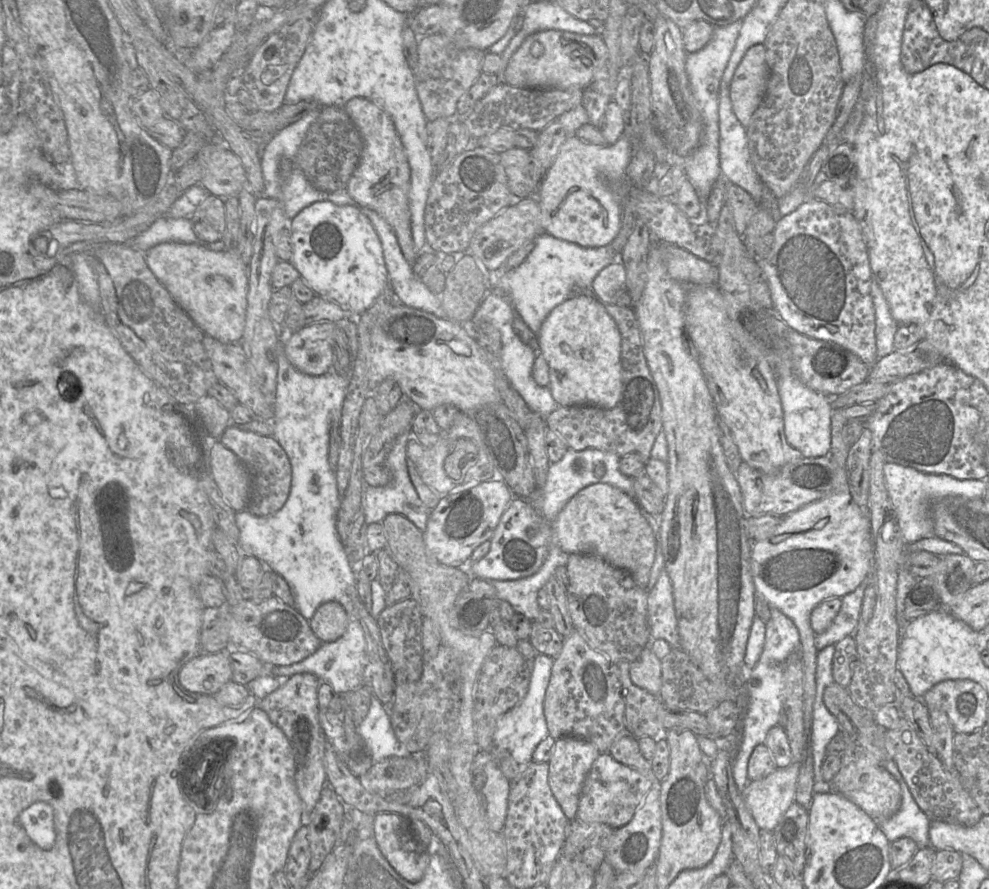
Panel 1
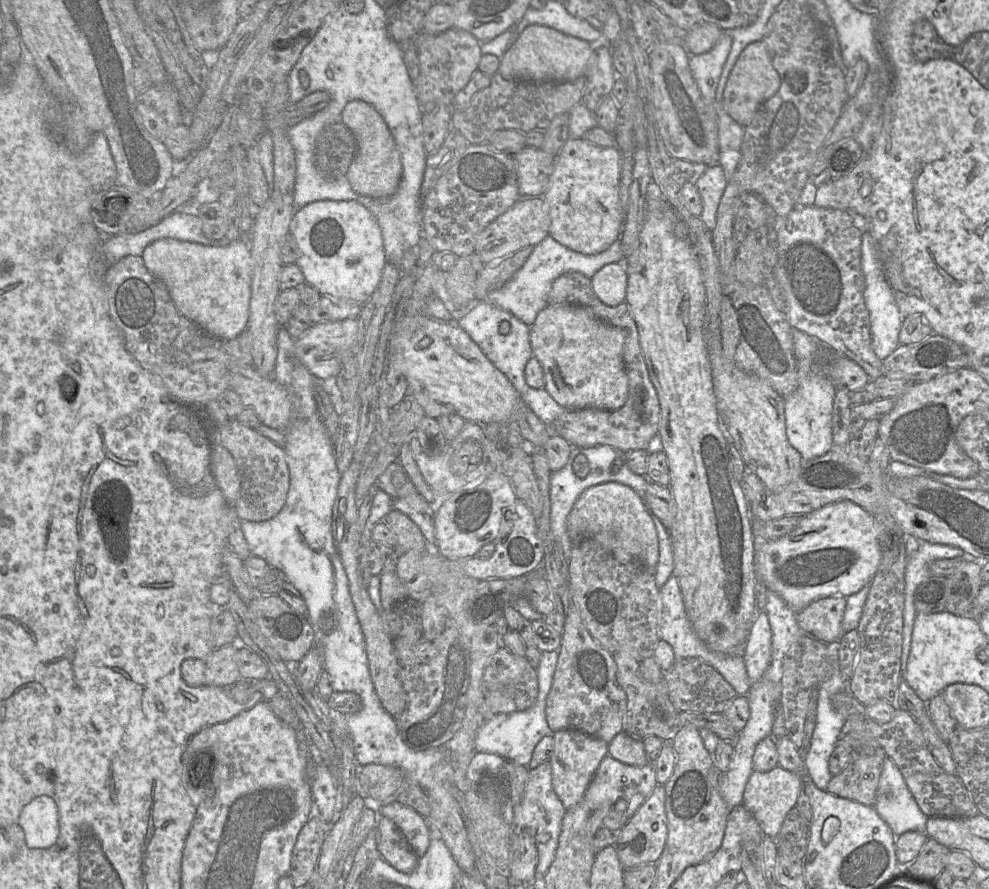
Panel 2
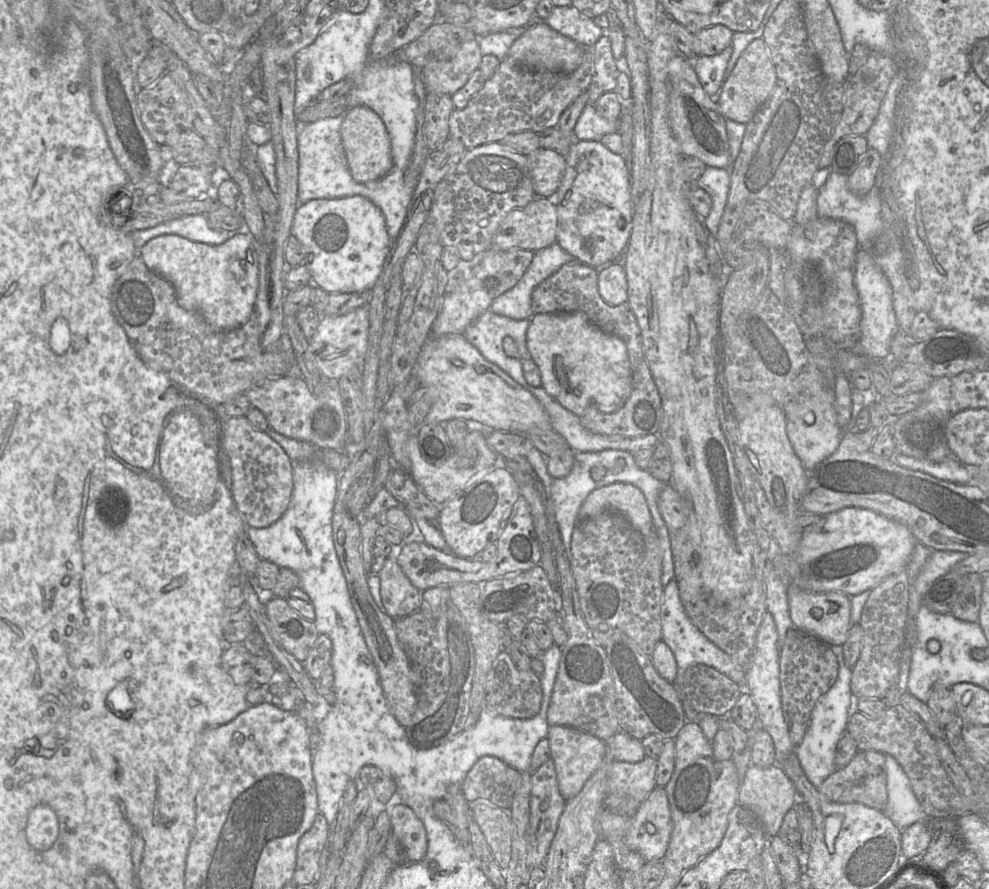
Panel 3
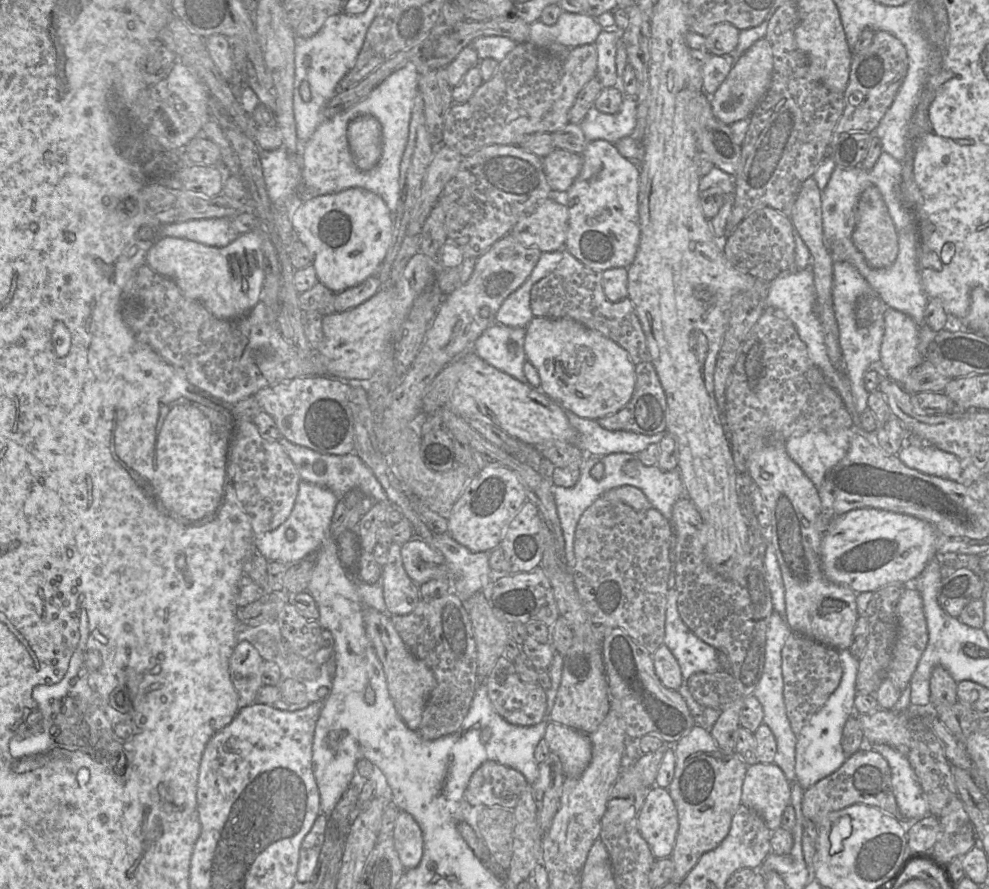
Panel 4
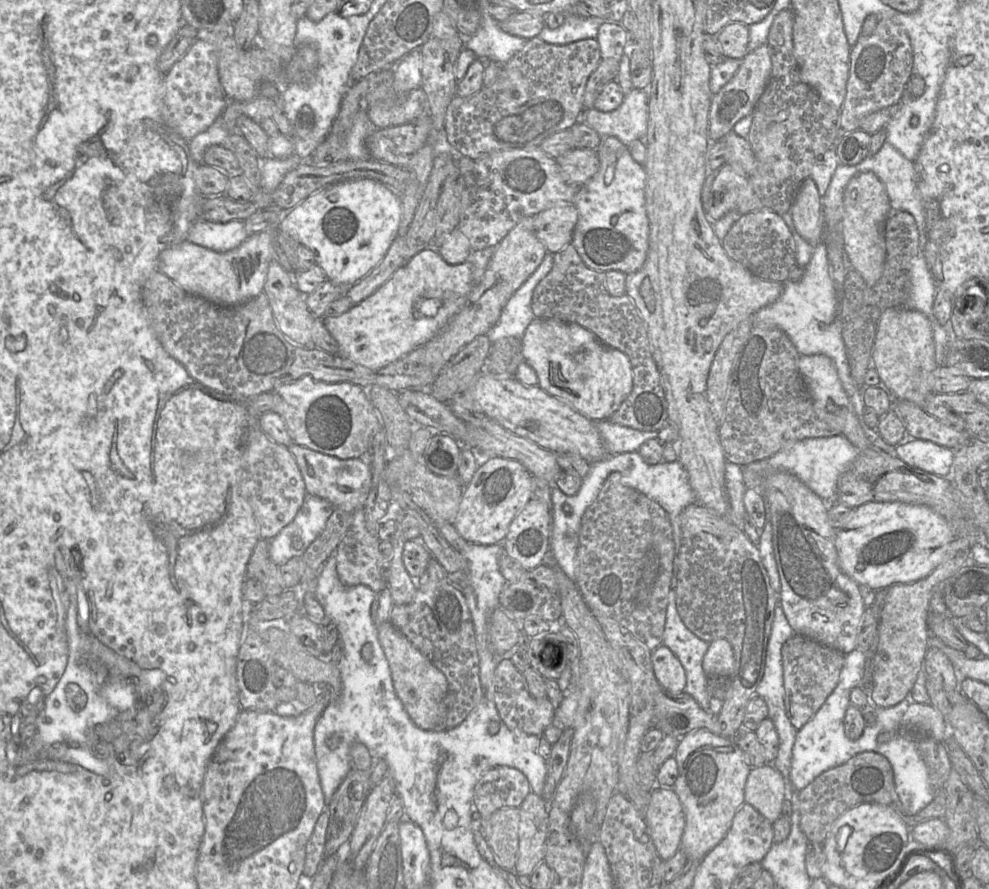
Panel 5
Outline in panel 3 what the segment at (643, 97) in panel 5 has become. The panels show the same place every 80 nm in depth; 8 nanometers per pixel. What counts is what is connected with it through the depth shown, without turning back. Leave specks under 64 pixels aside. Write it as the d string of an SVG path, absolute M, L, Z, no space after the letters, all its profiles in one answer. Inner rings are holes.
M588 103L583 109L574 129L576 140L600 141L604 135L617 132L618 121L602 117L593 104Z

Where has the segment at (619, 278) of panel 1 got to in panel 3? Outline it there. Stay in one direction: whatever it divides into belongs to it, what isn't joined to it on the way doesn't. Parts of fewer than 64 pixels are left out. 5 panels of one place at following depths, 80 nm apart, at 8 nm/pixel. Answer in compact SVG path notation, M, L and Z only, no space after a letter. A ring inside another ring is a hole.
M613 262L598 272L598 291L602 299L611 306L628 301L628 282L621 262Z

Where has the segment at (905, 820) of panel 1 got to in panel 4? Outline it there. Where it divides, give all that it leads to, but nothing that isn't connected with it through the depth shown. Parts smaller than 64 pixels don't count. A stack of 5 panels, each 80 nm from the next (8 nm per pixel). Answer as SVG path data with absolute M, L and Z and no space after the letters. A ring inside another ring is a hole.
M865 739L860 750L874 750L887 760L896 803L906 820L918 821L929 814L923 791L906 756L888 745L871 744Z

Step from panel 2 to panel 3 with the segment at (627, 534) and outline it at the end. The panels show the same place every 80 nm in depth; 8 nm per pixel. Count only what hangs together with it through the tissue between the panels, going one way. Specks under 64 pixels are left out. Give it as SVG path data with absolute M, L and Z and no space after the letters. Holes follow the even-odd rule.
M613 483L593 490L579 509L579 520L596 517L606 511L614 511L627 519L630 525L642 535L654 534L654 526L645 497L641 490L628 483Z

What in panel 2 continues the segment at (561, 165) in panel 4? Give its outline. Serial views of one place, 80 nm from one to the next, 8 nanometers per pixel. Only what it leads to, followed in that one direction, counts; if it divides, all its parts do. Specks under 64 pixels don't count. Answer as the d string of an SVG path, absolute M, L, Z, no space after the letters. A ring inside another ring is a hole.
M525 147L513 155L521 198L542 197L554 169L555 157L542 149Z

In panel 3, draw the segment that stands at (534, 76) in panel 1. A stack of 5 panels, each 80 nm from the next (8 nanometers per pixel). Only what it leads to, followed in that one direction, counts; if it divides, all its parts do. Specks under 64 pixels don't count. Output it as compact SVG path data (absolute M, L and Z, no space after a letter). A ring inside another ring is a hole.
M536 24L517 38L508 51L507 58L526 69L570 73L582 62L584 48L573 39L562 35L546 24Z

